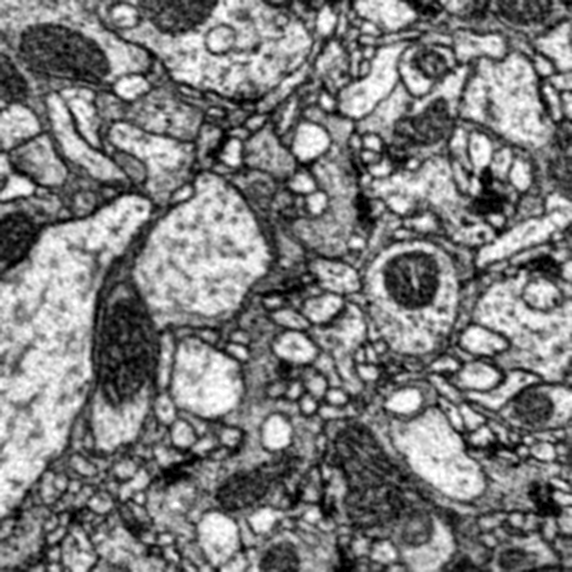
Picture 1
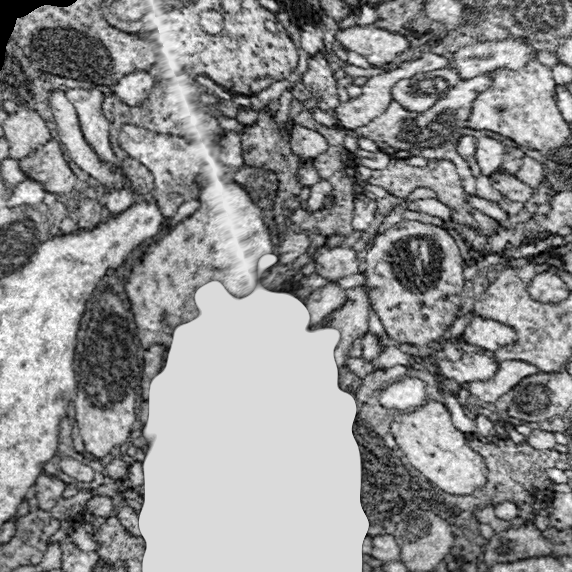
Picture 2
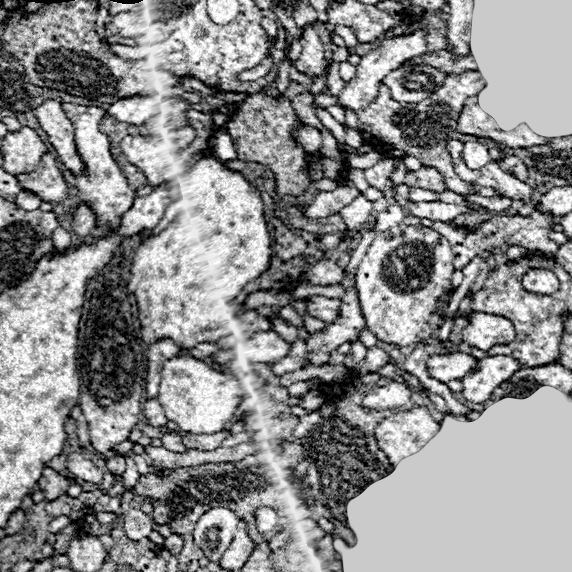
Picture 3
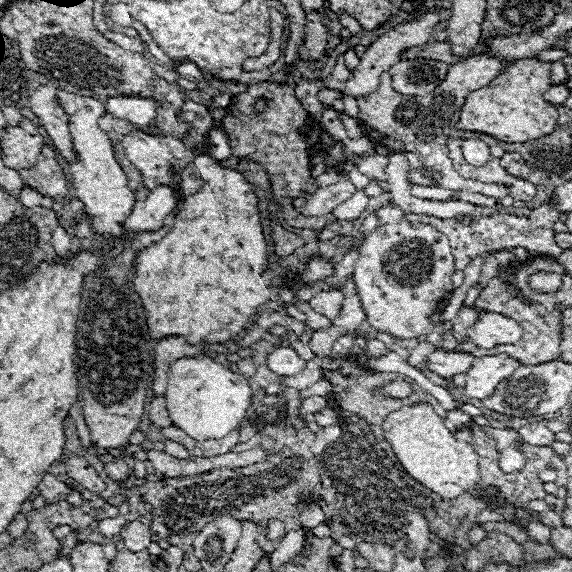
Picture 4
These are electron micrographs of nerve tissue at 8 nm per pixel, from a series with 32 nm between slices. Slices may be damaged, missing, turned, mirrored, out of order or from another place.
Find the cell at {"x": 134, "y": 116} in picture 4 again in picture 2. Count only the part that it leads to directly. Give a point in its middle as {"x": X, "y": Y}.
{"x": 135, "y": 87}

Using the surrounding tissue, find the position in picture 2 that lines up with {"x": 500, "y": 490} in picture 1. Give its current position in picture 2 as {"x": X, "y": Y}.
{"x": 495, "y": 479}

